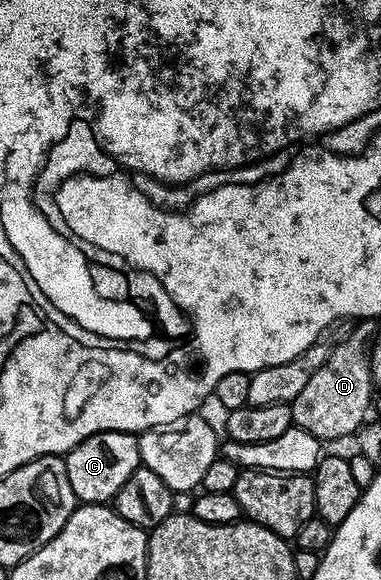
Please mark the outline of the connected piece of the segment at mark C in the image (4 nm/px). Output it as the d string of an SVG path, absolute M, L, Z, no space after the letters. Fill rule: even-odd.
M100 432L88 436L83 442L76 444L70 452L64 453L63 459L67 466L67 479L71 482L71 490L77 495L78 501L86 504L105 504L112 501L113 496L135 474L137 468L142 467L141 451L137 445L138 437L131 432Z

